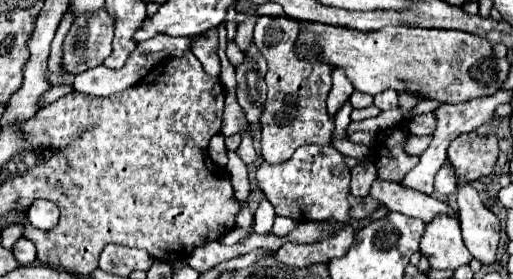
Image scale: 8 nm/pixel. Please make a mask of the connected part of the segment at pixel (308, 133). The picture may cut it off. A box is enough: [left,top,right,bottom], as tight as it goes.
[255,16,333,164]

